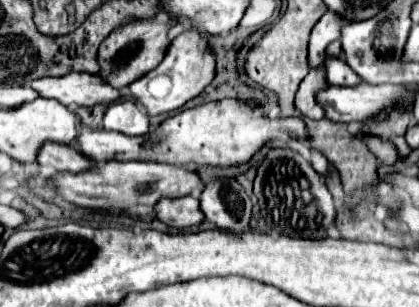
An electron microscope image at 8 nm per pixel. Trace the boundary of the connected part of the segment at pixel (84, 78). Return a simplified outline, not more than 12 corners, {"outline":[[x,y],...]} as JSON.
{"outline":[[89,73],[25,83],[65,107],[111,103],[119,91]]}

